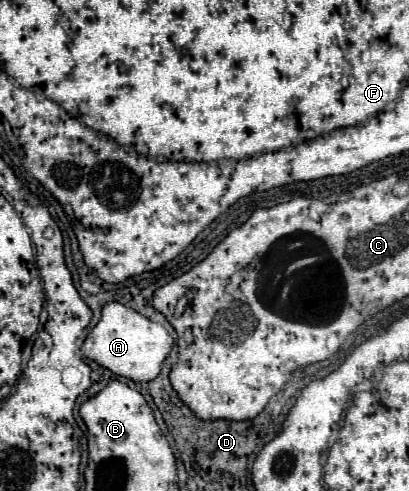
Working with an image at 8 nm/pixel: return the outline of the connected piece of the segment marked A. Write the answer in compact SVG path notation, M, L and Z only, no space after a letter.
M108 302L102 308L100 322L86 336L82 352L86 358L98 362L120 378L128 378L134 382L150 382L160 374L164 360L172 352L172 346L174 340L162 324L148 320L146 316L120 302Z

